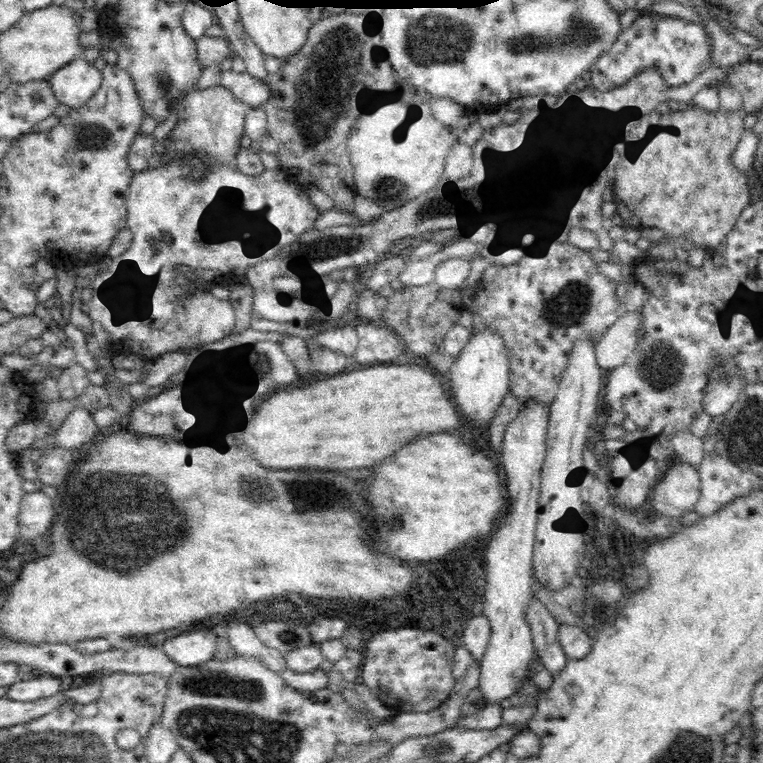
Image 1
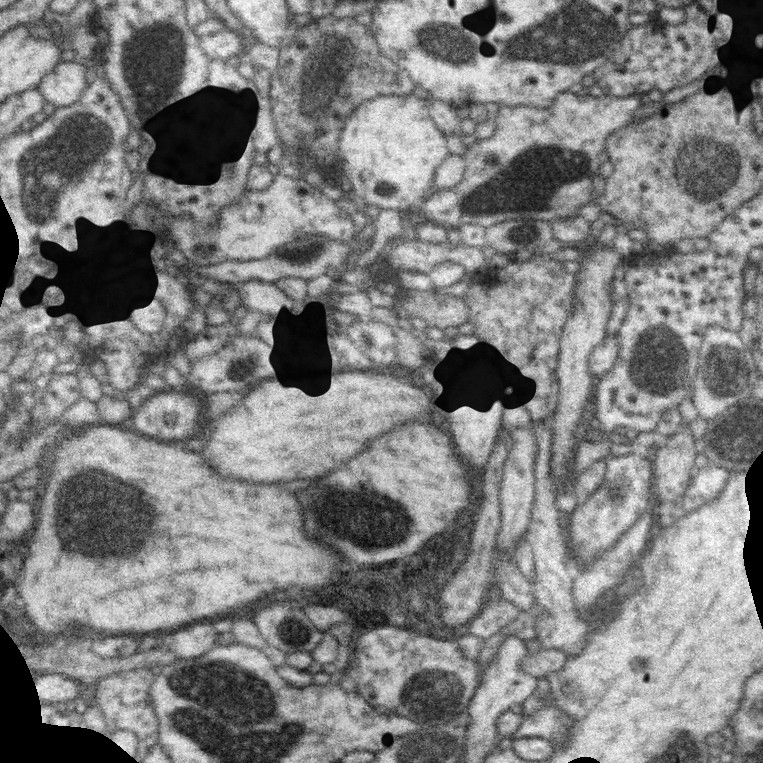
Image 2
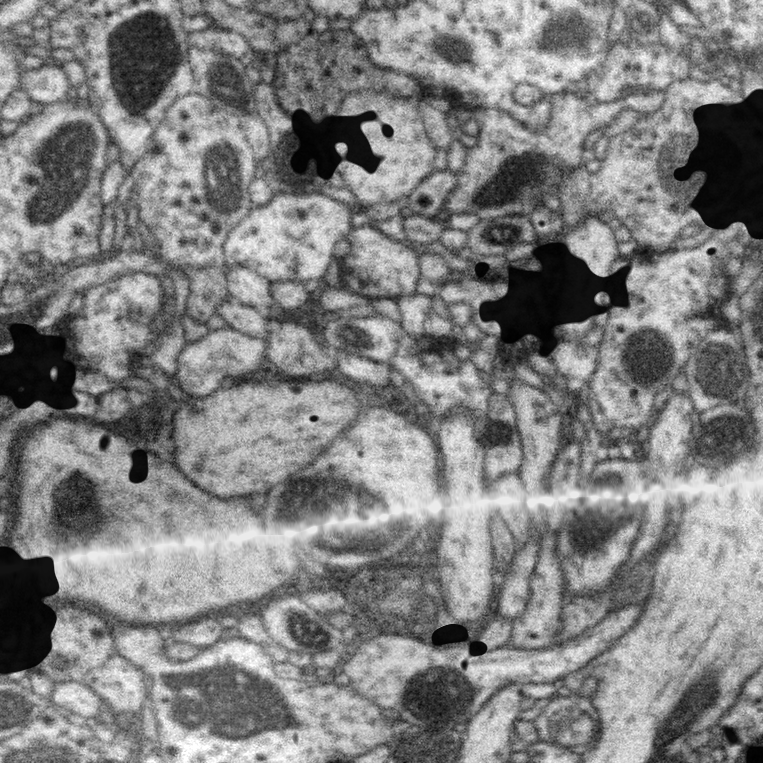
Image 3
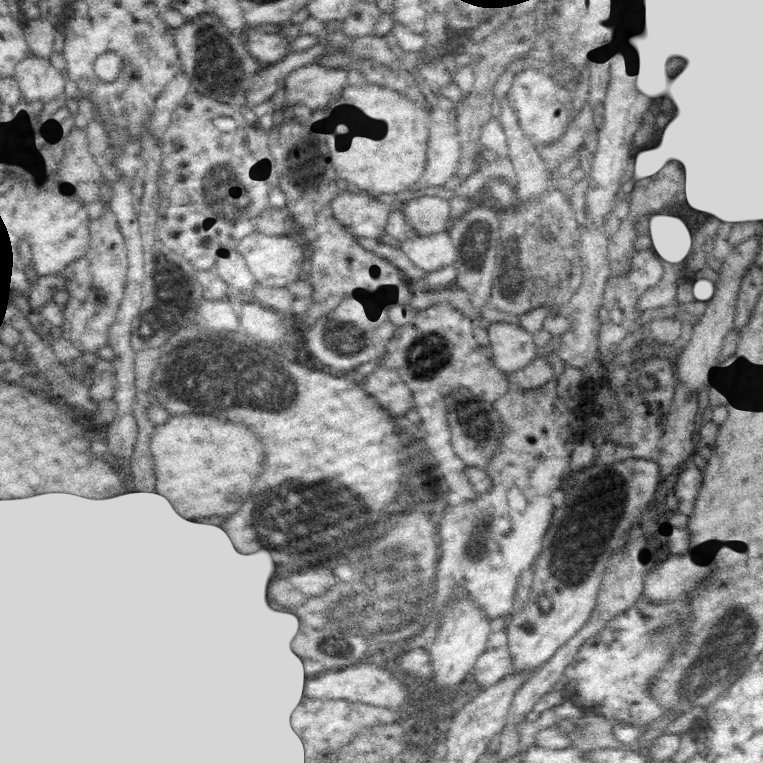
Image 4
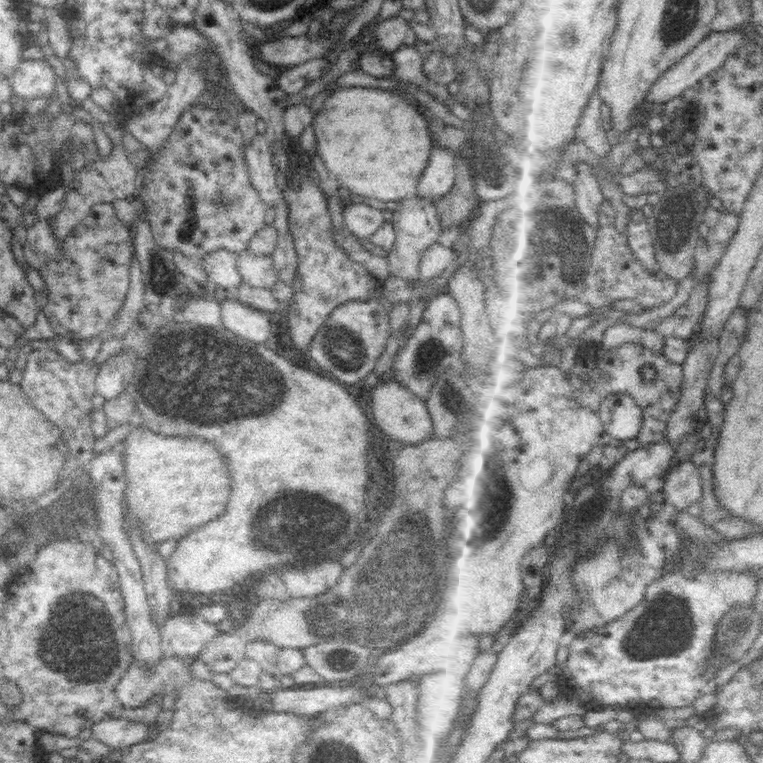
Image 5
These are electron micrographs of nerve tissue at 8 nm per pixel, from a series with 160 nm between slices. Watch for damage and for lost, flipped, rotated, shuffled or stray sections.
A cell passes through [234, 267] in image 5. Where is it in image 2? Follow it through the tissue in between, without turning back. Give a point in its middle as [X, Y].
[266, 298]

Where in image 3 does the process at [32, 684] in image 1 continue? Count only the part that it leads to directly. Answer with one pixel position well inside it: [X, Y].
[76, 696]

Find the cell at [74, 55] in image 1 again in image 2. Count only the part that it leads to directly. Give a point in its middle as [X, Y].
[18, 62]

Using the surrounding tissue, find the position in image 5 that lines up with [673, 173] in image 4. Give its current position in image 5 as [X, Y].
[674, 166]

